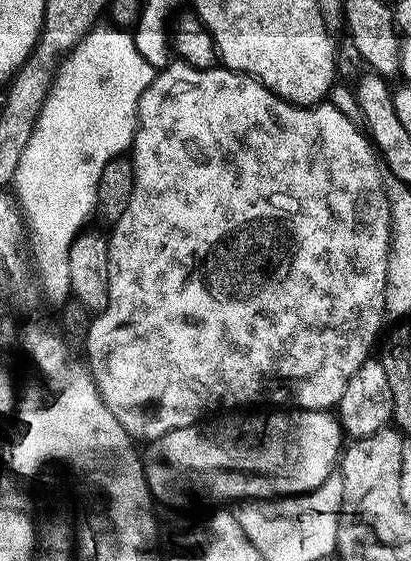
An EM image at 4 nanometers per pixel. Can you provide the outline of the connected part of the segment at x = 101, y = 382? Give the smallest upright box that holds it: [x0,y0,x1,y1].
[87,60,392,444]

